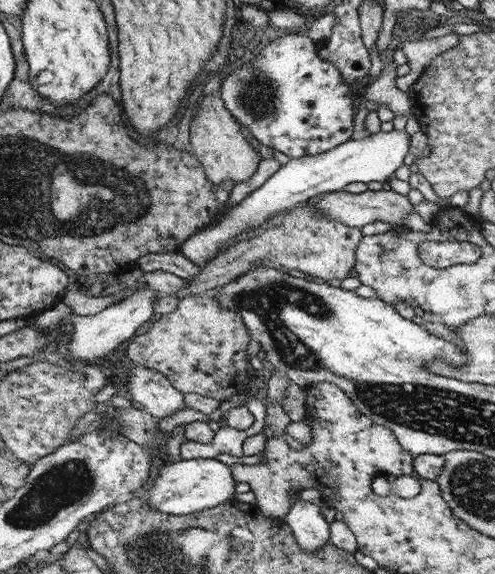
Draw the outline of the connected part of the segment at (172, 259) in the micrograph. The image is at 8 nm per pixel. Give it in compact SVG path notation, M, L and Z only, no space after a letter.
M152 252L138 260L138 272L156 272L156 270L172 272L172 274L188 280L188 278L198 276L202 268L192 264L180 252Z

